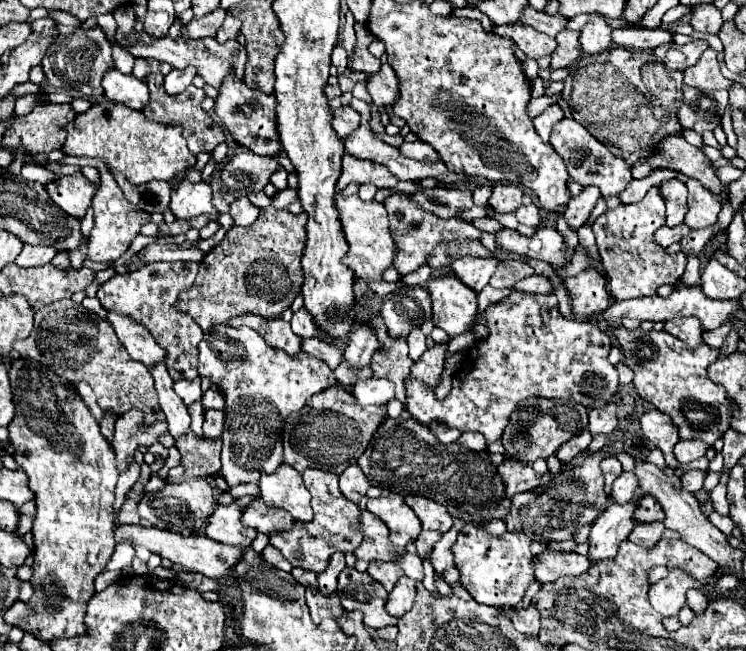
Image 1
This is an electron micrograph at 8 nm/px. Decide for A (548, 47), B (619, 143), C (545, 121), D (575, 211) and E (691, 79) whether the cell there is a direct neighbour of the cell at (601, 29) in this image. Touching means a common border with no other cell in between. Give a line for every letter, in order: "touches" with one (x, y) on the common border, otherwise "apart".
A: apart
B: touches (597, 53)
C: apart
D: apart
E: apart

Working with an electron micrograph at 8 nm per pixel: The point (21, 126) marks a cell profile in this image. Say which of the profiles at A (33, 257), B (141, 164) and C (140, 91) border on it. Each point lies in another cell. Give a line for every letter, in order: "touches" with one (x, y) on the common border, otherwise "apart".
A: apart
B: touches (65, 132)
C: apart

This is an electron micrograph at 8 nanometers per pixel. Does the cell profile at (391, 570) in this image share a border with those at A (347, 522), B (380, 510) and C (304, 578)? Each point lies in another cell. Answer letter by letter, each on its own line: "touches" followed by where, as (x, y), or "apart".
A: apart
B: apart
C: apart

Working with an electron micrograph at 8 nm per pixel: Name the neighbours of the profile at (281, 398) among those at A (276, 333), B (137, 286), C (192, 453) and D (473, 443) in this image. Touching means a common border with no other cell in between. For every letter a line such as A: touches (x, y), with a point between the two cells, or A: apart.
A: touches (263, 339)
B: touches (198, 352)
C: touches (220, 452)
D: apart

